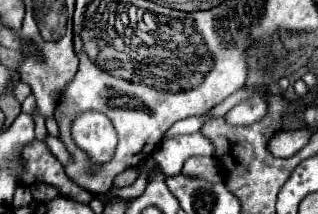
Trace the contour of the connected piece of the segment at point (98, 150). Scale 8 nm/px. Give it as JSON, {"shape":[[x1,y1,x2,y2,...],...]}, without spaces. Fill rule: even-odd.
{"shape":[[96,111,82,113,72,125,72,137,80,149,84,149,92,163,106,163,114,156,118,142,116,131,108,117]]}

